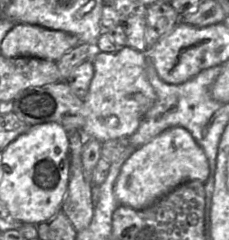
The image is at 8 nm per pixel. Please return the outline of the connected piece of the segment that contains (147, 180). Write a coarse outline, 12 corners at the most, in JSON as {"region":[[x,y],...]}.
{"region":[[170,127],[136,148],[114,185],[142,210],[208,160],[188,130]]}

